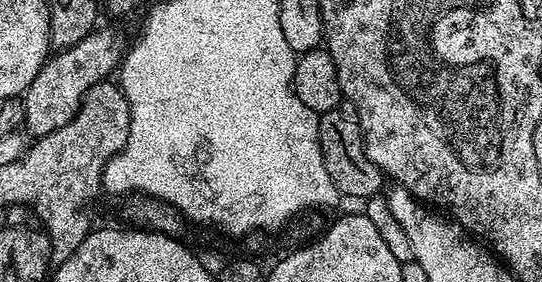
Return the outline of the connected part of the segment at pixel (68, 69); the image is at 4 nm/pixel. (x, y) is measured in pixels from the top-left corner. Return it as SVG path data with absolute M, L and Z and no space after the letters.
M102 28L90 32L84 40L77 42L72 48L56 51L43 65L37 78L33 78L33 82L21 97L22 127L28 137L48 136L53 134L53 130L65 126L65 122L69 122L79 113L79 107L89 86L108 79L118 69L121 63L119 44L109 29Z

